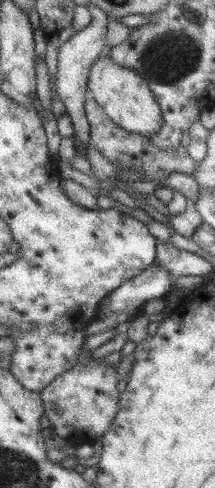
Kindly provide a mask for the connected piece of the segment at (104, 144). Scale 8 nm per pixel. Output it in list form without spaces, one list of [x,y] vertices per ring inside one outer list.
[[[96,101],[86,103],[86,115],[88,115],[91,125],[91,144],[95,145],[95,148],[117,169],[121,169],[121,171],[117,171],[118,177],[125,180],[128,168],[137,169],[143,175],[143,181],[162,181],[174,172],[185,173],[191,177],[195,172],[198,162],[189,156],[188,150],[184,146],[179,145],[174,149],[158,149],[146,135],[135,134],[116,125]]]

